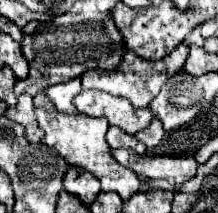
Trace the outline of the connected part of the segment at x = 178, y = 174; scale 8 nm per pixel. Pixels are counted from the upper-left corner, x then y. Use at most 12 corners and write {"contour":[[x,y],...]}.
{"contour":[[119,149],[115,159],[145,179],[179,185],[195,177],[193,157],[137,155]]}

